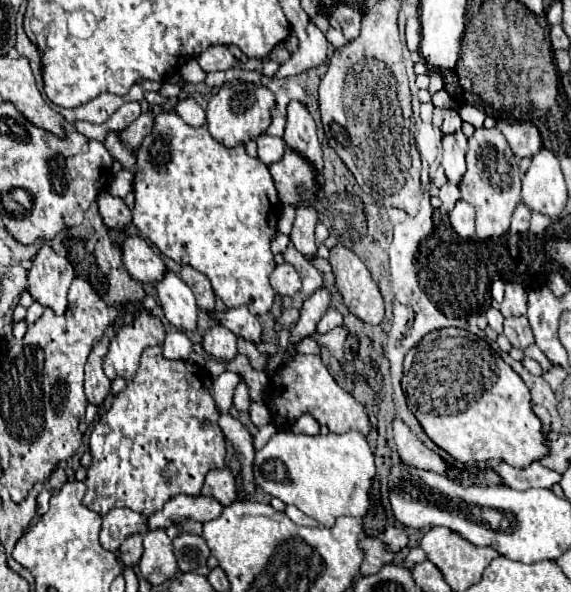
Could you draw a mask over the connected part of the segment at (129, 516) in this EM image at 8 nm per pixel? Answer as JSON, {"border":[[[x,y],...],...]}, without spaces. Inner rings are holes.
{"border":[[[111,509],[103,517],[101,545],[109,551],[117,551],[119,545],[133,533],[147,533],[147,517],[131,509]]]}

